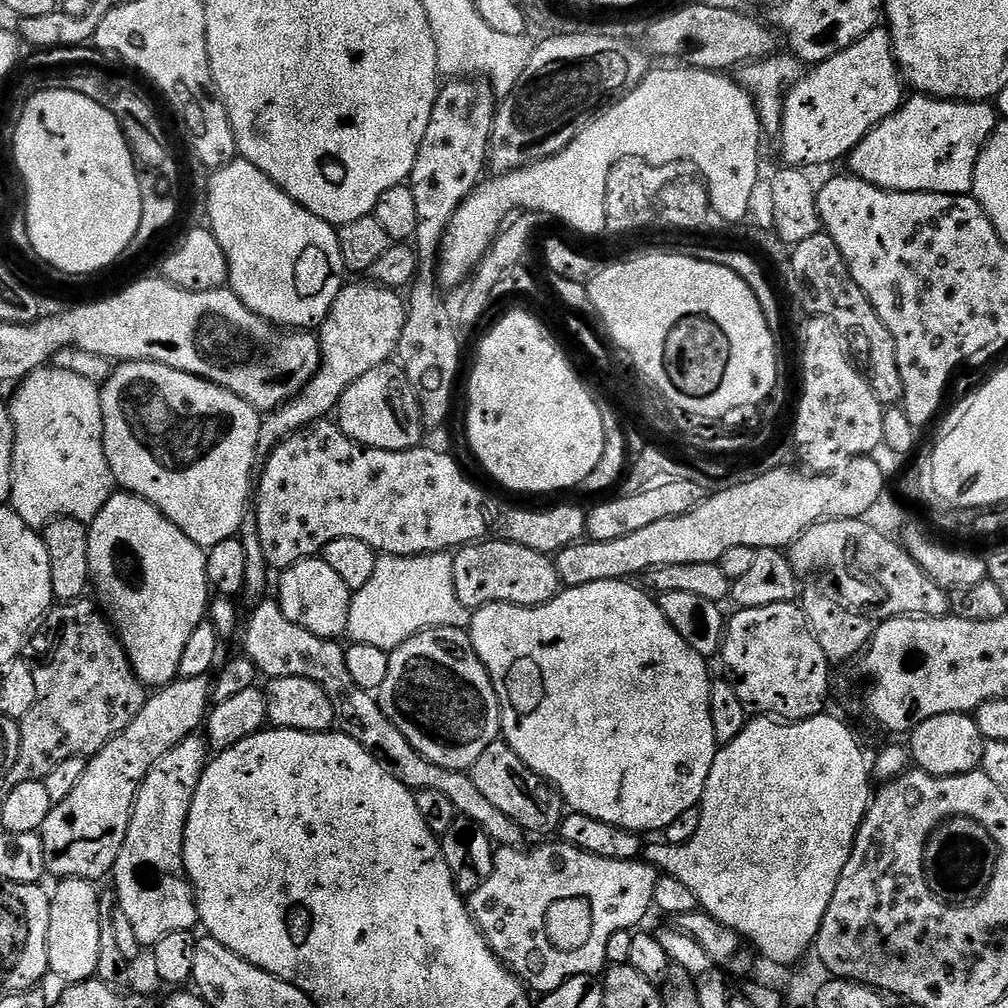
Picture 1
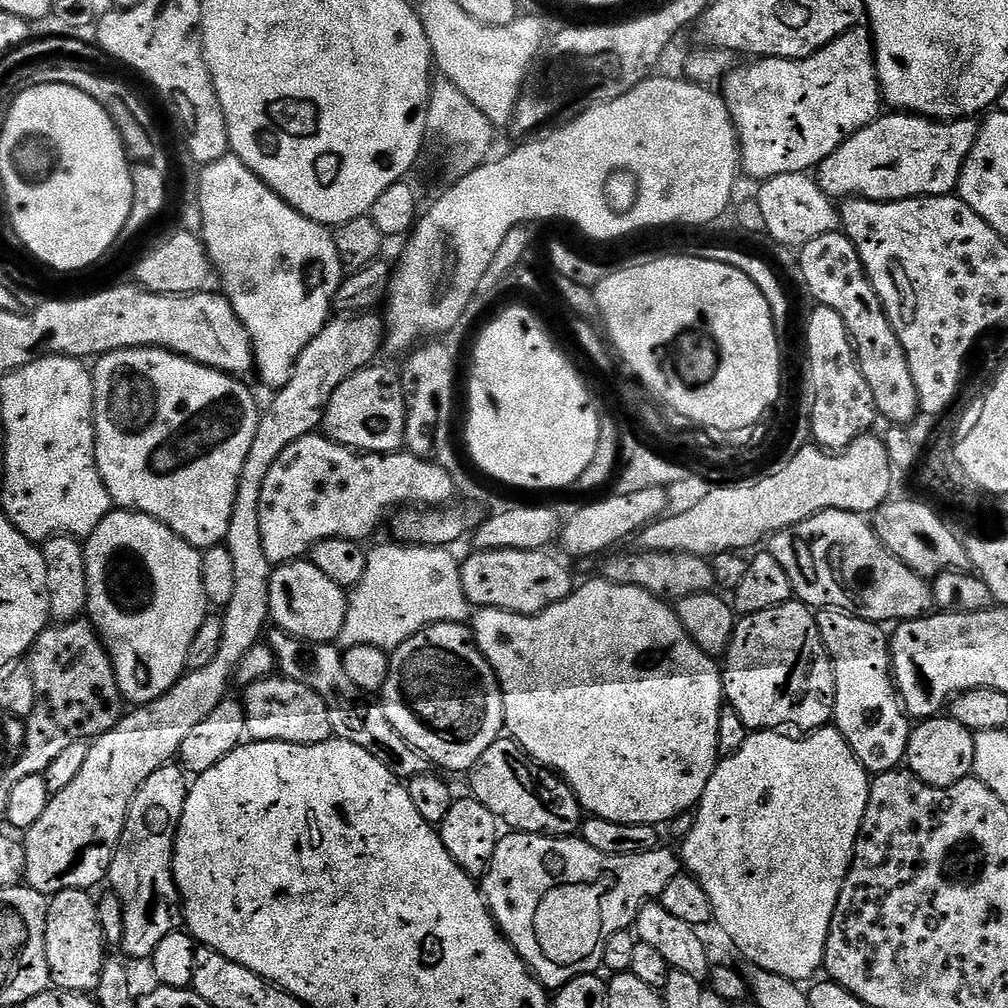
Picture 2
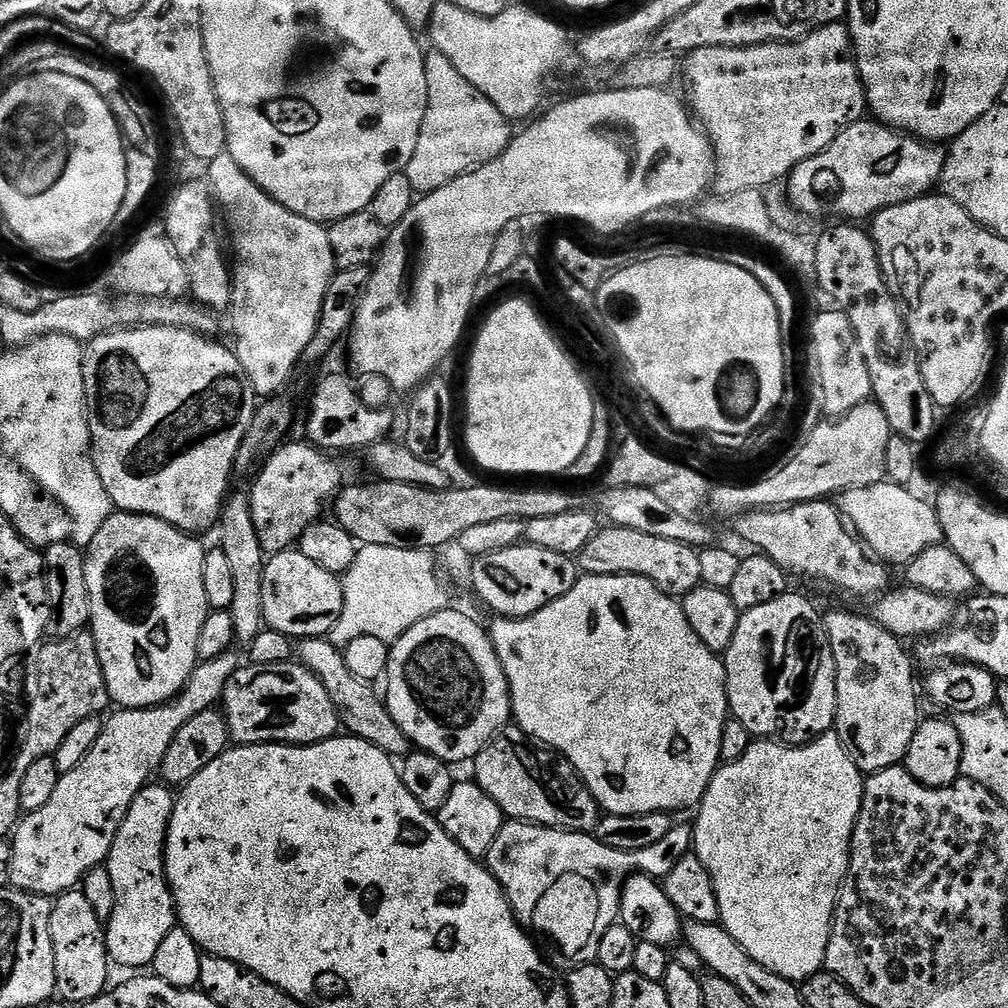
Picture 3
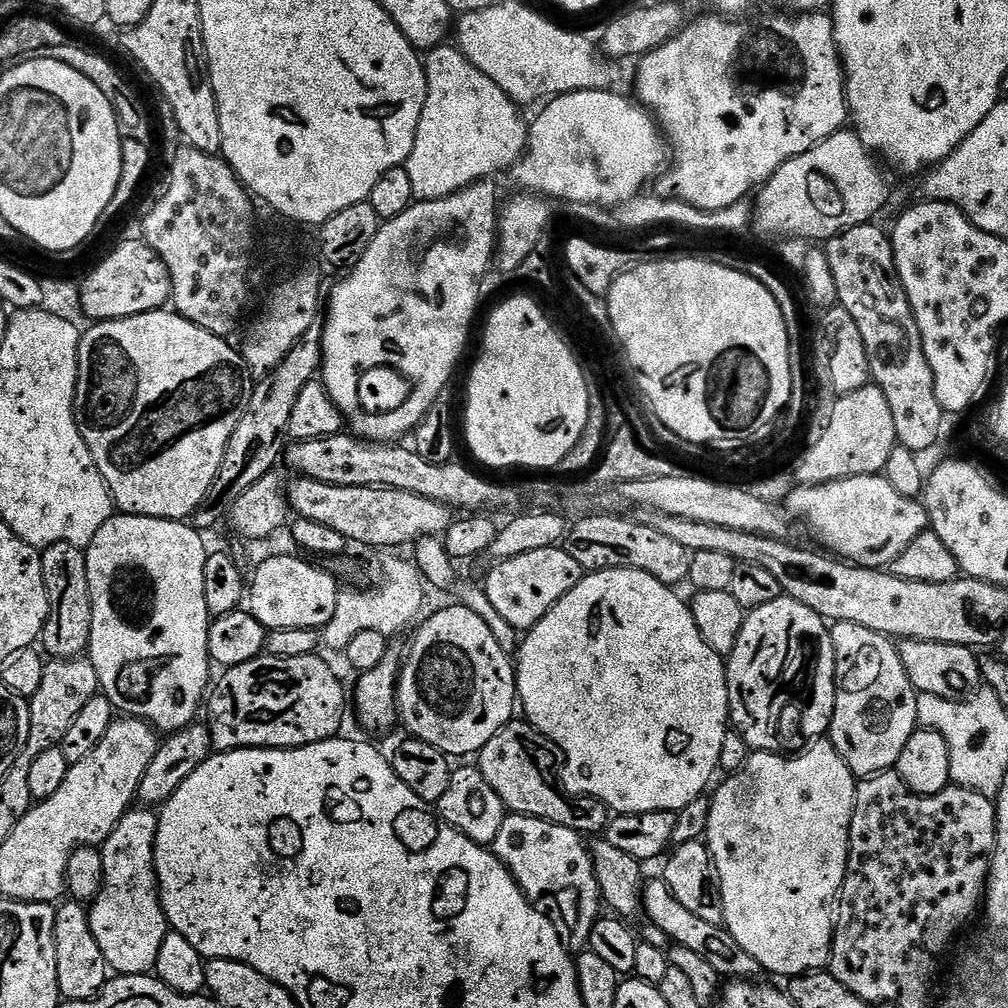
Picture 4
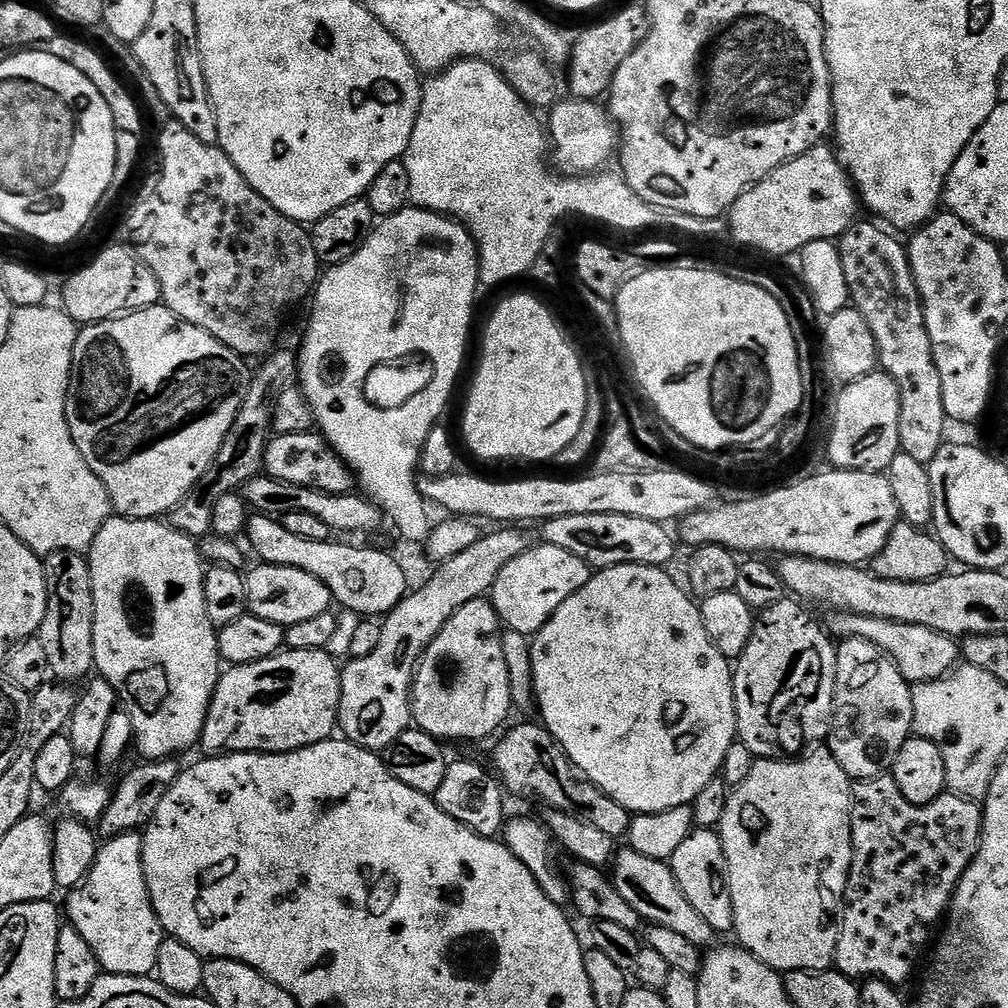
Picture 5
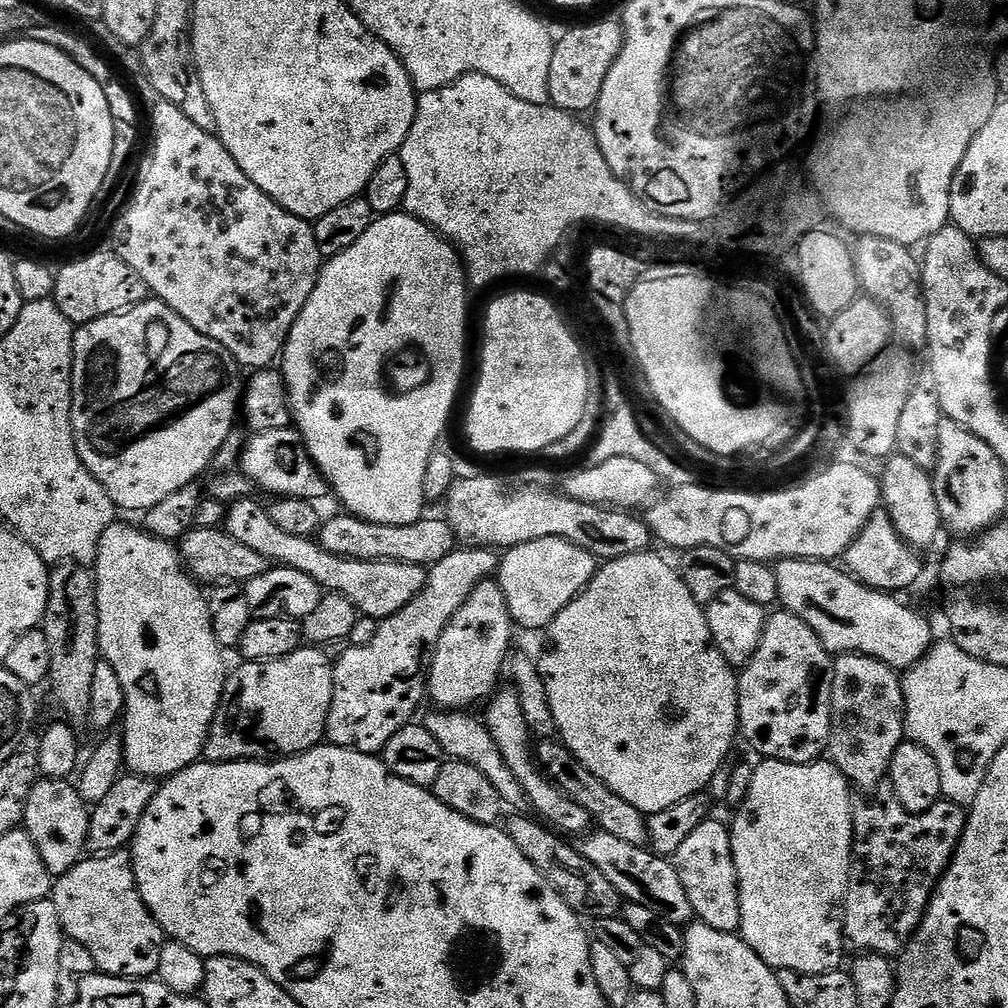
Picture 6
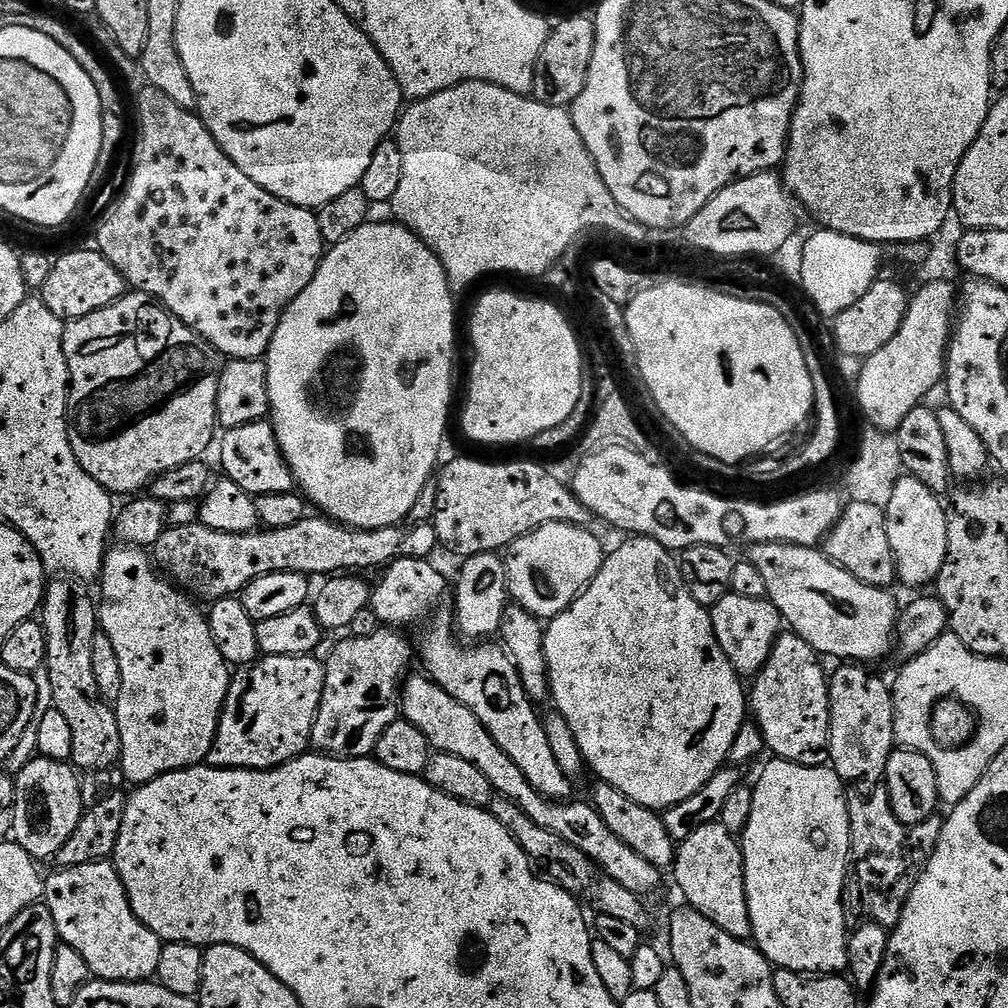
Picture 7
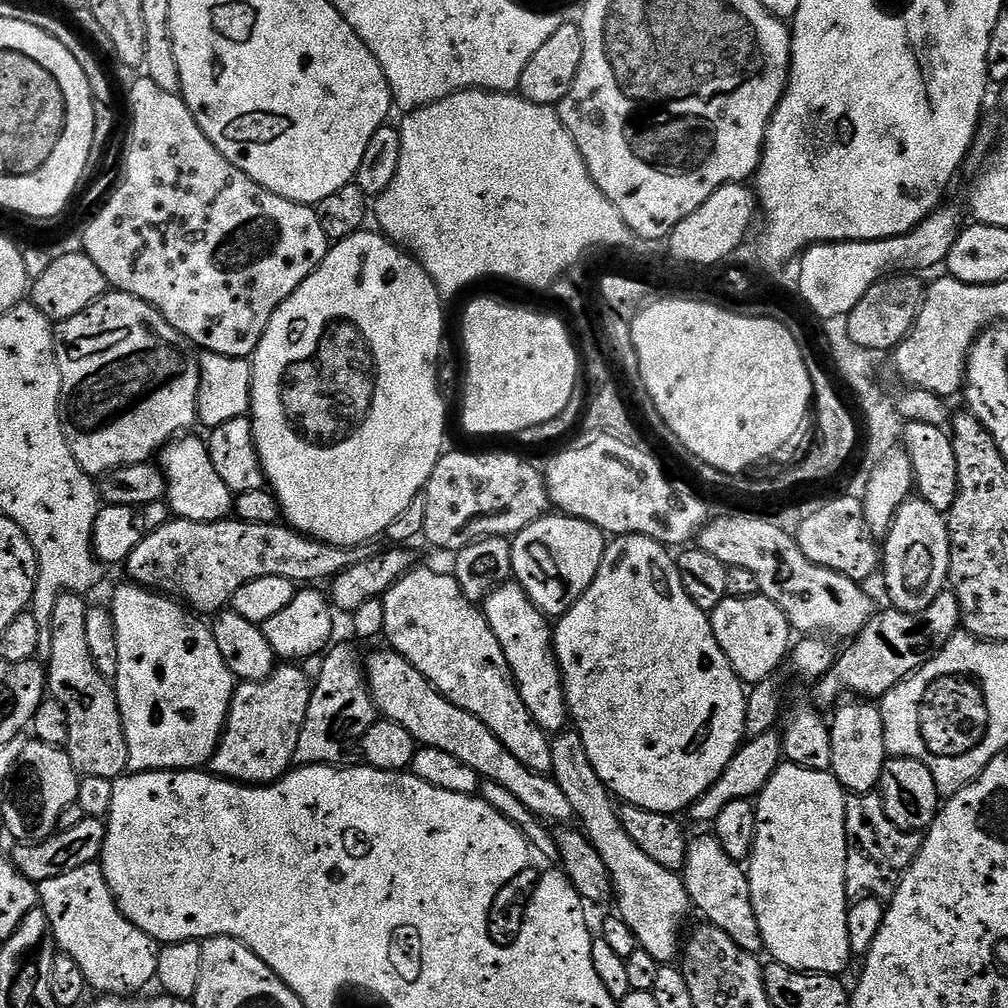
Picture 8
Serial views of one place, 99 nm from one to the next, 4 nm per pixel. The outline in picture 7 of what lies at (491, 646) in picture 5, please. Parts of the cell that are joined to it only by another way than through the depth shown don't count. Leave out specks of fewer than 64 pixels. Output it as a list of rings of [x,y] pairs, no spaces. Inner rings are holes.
[[[483,552],[463,557],[460,577],[454,580],[454,624],[461,637],[469,636],[469,641],[484,642],[499,633],[504,612],[510,606],[508,575],[504,556],[495,552]]]

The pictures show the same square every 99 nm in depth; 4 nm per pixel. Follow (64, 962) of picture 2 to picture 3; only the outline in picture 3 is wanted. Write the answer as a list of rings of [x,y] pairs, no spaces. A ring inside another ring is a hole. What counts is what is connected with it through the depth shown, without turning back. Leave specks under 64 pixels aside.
[[[83,891],[62,892],[55,897],[50,914],[50,942],[54,946],[54,978],[56,996],[59,999],[64,999],[68,1004],[87,1006],[92,1000],[104,995],[109,987],[108,968],[110,969],[108,947],[104,941],[105,931],[105,925],[98,918],[98,914],[94,914],[94,909],[90,907],[90,901],[84,897]]]

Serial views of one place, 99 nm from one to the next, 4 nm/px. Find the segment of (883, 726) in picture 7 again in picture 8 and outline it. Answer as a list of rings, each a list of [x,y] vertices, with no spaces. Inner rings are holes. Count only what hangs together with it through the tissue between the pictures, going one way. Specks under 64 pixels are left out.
[[[844,702],[835,709],[836,717],[831,717],[830,727],[832,733],[830,734],[830,747],[832,763],[832,775],[838,778],[840,785],[849,793],[855,794],[857,792],[874,792],[877,791],[880,783],[880,775],[884,769],[884,764],[888,761],[889,754],[886,750],[886,734],[882,726],[882,714],[879,707],[872,702],[852,702],[856,704],[848,704]]]

